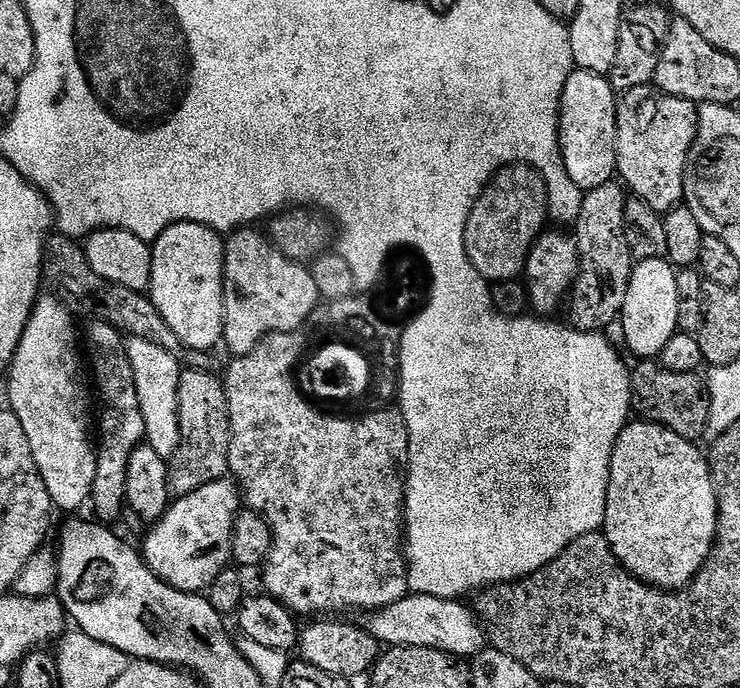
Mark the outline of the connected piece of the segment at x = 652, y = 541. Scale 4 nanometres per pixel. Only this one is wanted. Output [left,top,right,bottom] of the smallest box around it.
[603,422,716,590]

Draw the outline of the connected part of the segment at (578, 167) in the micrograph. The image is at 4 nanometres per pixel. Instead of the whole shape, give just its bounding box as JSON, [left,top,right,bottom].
[560,70,618,189]

